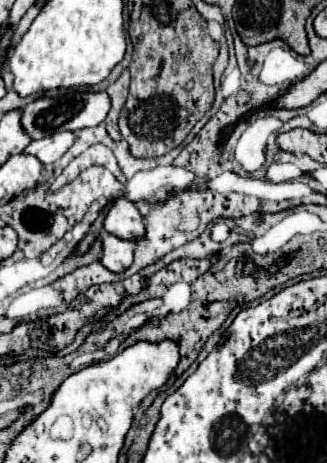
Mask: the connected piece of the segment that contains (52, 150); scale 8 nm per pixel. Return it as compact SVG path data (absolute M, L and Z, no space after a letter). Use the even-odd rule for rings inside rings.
M59 131L55 135L49 135L47 139L31 141L23 153L35 155L45 165L57 163L67 153L67 149L75 143L75 139L77 139L77 135L73 131Z

